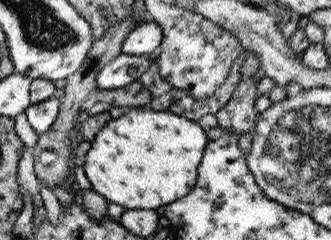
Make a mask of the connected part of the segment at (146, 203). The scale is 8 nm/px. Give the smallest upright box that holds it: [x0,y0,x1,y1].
[81,107,209,210]

